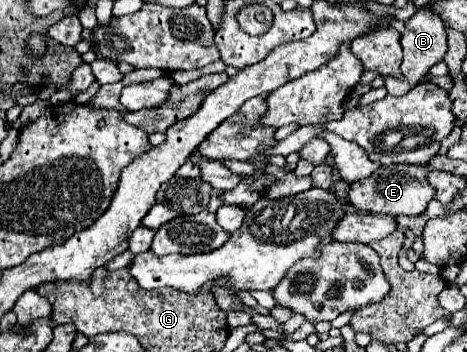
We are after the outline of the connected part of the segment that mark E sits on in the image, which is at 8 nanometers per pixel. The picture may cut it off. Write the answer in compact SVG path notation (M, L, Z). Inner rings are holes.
M391 164L389 168L379 168L375 176L351 184L349 202L363 212L391 214L391 216L419 216L427 210L427 204L435 198L435 188L427 184L429 166L417 164Z

